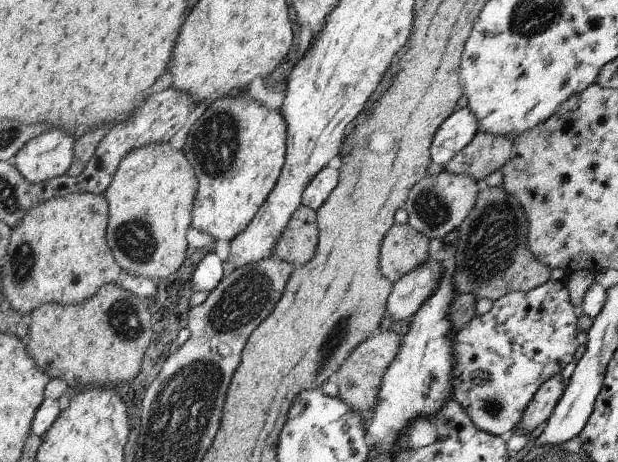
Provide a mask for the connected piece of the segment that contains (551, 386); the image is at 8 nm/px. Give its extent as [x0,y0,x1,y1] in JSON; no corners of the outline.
[518,373,567,433]

